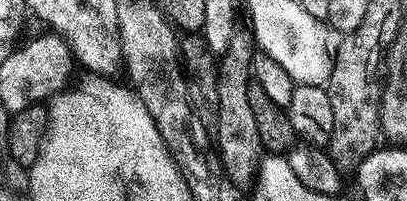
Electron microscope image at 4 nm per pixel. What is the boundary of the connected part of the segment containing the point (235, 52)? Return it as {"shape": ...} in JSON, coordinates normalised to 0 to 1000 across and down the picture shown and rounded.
{"shape":[[[577,209],[560,229],[555,259],[543,264],[536,323],[541,587],[531,642],[531,751],[545,806],[548,861],[560,881],[563,910],[568,896],[575,915],[622,920],[649,781],[639,647],[629,647],[629,582],[619,572],[619,507],[609,507],[627,274],[629,239],[622,214]]]}

